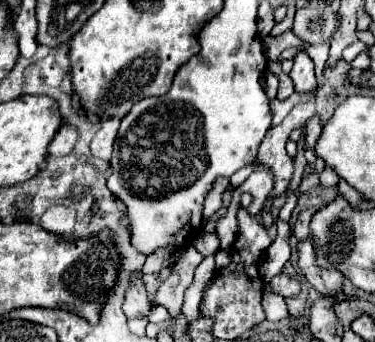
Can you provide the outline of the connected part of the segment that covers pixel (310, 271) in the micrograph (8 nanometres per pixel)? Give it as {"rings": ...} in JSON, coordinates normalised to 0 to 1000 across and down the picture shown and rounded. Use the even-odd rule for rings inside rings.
{"rings":[[[813,696],[797,708],[797,789],[819,813],[819,825],[851,854],[851,865],[883,865],[915,854],[920,807],[893,789],[861,789],[840,766],[835,702]]]}

